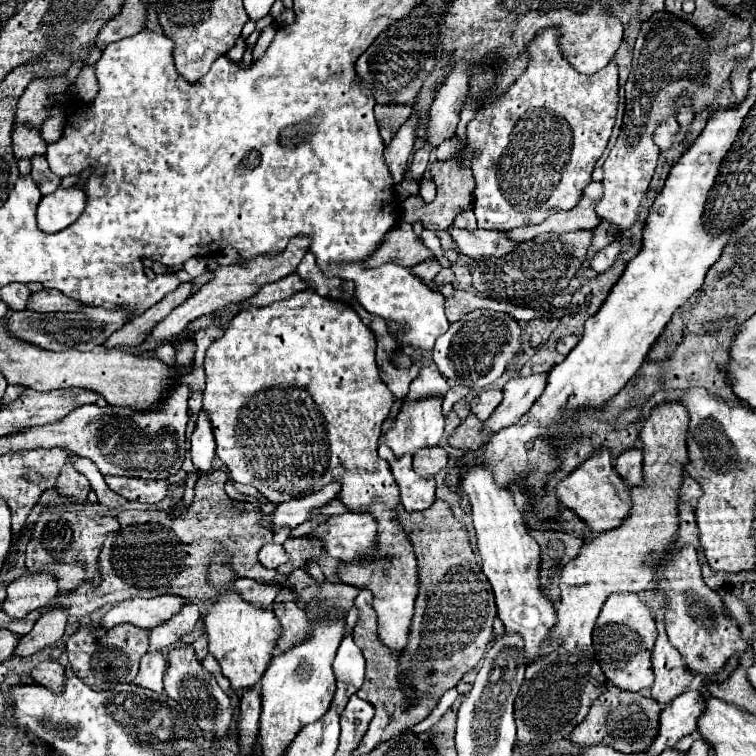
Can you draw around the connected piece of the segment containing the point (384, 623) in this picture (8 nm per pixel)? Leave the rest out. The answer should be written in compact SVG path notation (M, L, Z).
M313 289L299 291L267 307L247 307L237 313L225 335L207 349L207 383L201 409L213 427L217 457L227 465L233 481L253 485L267 501L283 503L287 499L301 499L339 479L339 499L351 511L375 511L379 519L379 563L341 565L339 577L347 585L373 591L373 607L379 617L379 639L393 651L401 651L407 643L417 597L417 575L411 543L407 543L403 531L395 527L399 489L389 463L377 455L381 427L391 413L395 397L379 377L375 345L373 331L359 319L349 303L321 297Z

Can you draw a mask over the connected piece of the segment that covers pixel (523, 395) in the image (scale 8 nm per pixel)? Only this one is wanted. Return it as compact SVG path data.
M549 371L543 373L531 373L527 377L513 377L507 381L503 393L503 401L501 405L495 409L495 415L491 415L491 419L487 419L487 431L499 431L505 429L513 423L519 421L519 417L523 413L529 411L529 407L535 403L535 399L543 393L545 383L547 383Z

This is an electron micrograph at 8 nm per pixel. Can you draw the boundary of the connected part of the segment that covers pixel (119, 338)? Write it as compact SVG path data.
M185 281L181 283L175 291L167 293L159 303L155 303L153 307L149 307L143 315L137 315L135 319L127 321L119 331L115 331L109 339L105 347L117 347L117 345L125 345L125 347L137 347L141 345L153 331L153 327L165 319L175 307L179 307L185 299L189 299L189 295L193 293L193 285L195 281Z

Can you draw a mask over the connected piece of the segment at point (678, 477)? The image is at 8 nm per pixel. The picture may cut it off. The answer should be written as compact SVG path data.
M661 403L653 407L651 415L643 421L641 433L643 441L643 485L641 487L631 487L631 513L621 521L619 527L597 533L593 539L585 539L579 555L571 559L559 579L559 607L557 607L557 625L551 627L549 639L559 641L561 647L553 649L551 653L543 655L541 659L535 659L533 663L527 665L525 681L519 689L519 695L515 699L515 723L517 723L517 741L521 745L527 743L547 743L547 741L559 741L567 739L571 731L587 717L587 711L591 703L607 689L607 677L603 675L601 667L595 661L593 645L591 645L591 635L593 627L597 621L597 615L605 603L605 599L611 593L641 593L647 589L653 589L655 585L655 565L647 565L645 559L651 557L653 561L663 559L669 549L675 543L675 535L679 529L679 513L677 513L677 497L679 497L679 487L683 481L683 465L689 461L687 459L687 447L685 447L685 437L687 437L687 409L681 403Z

